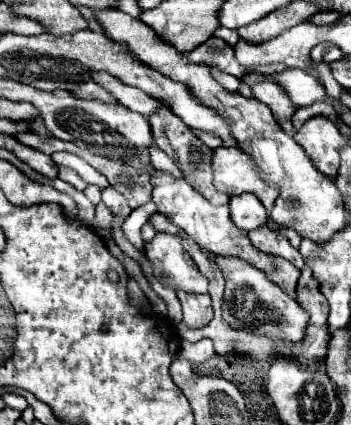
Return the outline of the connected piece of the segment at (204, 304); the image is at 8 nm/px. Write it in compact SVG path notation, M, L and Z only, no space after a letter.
M183 290L177 292L183 306L183 322L193 328L193 322L205 322L205 326L213 318L211 296L209 294L187 294Z

